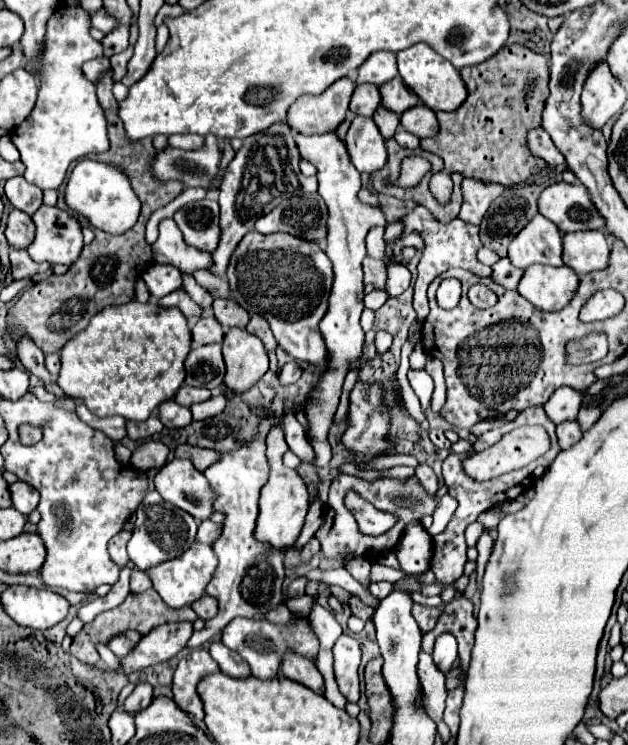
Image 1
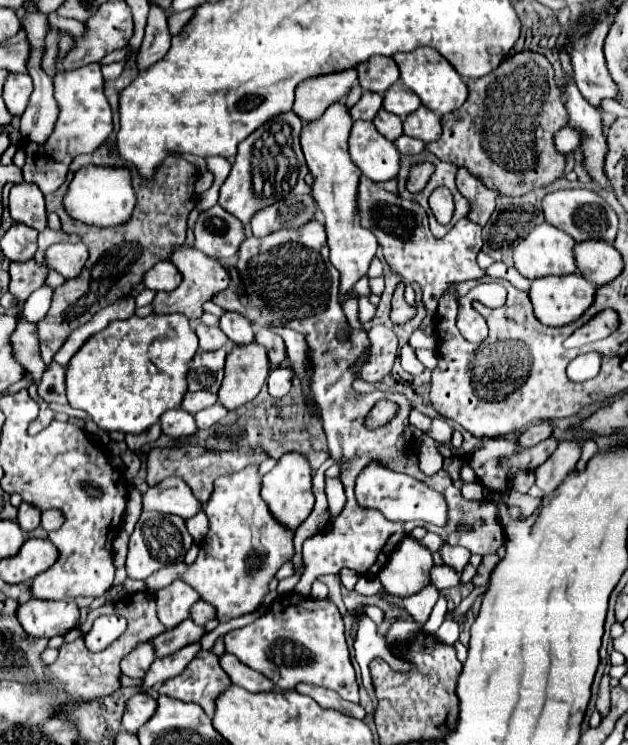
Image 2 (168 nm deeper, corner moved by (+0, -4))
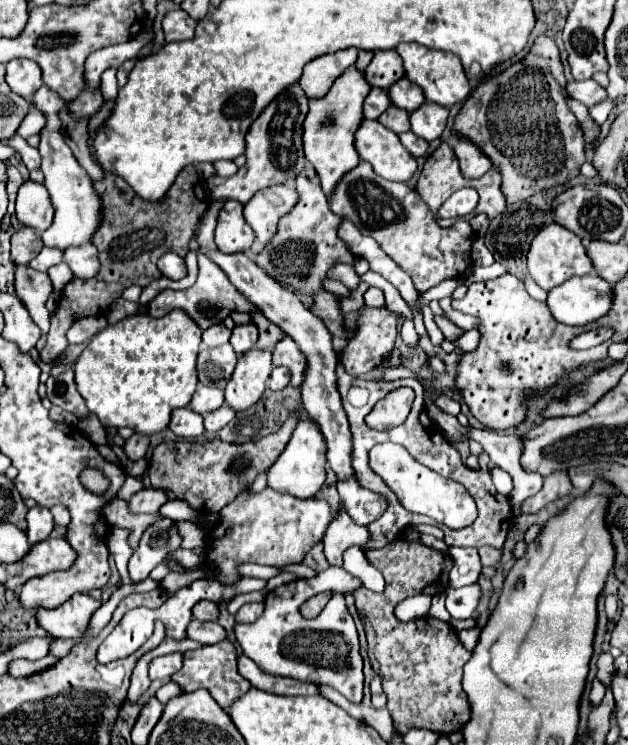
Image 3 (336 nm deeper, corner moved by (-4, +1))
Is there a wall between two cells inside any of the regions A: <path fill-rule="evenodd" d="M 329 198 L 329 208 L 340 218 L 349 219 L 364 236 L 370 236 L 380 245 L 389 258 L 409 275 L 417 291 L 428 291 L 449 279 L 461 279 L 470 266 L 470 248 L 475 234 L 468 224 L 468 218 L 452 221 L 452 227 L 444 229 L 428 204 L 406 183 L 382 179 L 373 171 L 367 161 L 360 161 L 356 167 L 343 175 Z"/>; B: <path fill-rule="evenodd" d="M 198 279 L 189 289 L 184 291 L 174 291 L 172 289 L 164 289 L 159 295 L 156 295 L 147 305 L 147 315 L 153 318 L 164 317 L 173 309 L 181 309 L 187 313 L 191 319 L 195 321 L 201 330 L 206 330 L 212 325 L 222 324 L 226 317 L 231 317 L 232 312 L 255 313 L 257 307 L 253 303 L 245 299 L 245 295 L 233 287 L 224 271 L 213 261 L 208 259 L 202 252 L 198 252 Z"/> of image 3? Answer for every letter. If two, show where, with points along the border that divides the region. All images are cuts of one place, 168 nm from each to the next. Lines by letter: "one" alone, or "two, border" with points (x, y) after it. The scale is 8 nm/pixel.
A: one
B: one

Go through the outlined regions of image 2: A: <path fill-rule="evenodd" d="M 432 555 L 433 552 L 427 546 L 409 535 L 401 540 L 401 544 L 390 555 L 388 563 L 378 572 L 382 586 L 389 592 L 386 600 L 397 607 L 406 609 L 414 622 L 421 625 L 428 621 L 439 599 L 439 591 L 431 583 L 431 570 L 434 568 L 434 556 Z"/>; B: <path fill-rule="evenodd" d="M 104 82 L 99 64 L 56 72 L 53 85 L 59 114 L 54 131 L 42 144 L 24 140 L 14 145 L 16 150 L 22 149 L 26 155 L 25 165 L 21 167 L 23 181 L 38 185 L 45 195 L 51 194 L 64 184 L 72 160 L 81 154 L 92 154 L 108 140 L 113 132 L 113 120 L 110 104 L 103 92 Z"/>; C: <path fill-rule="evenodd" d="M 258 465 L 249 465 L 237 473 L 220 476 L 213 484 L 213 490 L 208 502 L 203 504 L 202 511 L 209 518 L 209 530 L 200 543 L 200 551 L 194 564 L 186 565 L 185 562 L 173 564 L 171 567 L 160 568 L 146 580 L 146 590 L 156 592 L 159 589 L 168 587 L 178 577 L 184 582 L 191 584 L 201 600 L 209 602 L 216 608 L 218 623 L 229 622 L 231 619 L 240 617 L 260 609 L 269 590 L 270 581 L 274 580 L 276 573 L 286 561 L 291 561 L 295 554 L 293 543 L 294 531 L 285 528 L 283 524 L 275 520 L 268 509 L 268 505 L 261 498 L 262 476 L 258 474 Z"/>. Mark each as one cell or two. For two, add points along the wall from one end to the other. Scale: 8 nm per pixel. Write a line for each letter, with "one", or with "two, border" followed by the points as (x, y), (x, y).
A: two, border (430, 583), (408, 597), (389, 595)
B: one
C: one

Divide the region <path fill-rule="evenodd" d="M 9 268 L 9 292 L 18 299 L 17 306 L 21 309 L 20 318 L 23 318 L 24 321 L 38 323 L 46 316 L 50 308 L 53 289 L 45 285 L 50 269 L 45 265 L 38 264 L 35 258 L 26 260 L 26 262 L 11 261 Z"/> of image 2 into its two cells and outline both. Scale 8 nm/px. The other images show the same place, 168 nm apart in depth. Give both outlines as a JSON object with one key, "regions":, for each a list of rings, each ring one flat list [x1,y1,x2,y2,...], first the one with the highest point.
{"regions":[[[35,258,26,262,11,261,9,268,9,292,18,299,17,306,21,308,30,295,45,285,50,269,38,264]],[[42,285,40,289,36,290,26,299,26,303,20,308,20,318,33,323,38,323,39,320,42,320,50,308,52,293,52,288]]]}

